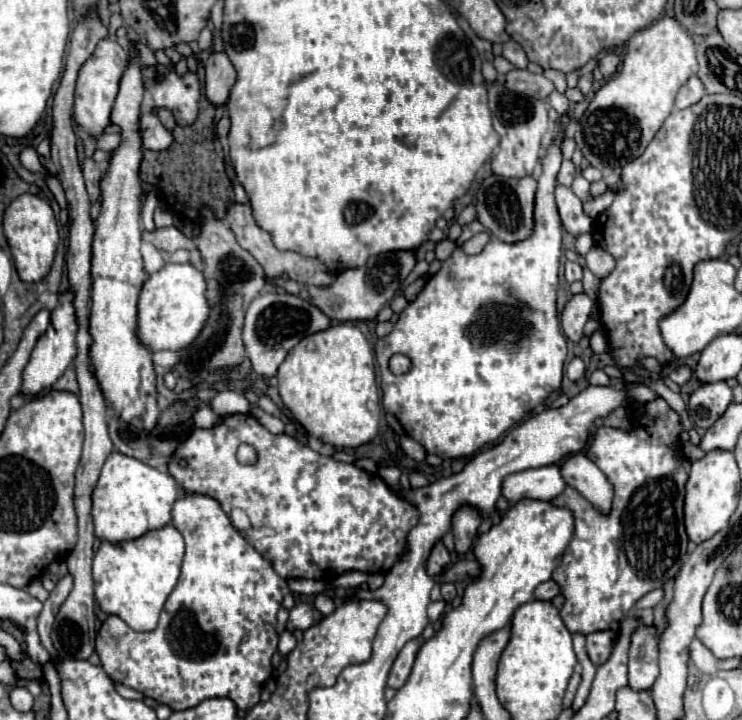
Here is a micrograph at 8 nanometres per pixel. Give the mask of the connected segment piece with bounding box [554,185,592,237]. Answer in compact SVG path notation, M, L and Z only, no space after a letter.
M558 185L554 191L554 197L556 197L556 205L558 205L562 225L570 235L578 237L582 233L592 231L592 219L584 213L582 201L572 193L570 187Z

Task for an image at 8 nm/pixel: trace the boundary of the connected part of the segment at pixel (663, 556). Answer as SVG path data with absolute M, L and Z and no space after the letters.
M662 399L648 401L644 411L632 421L632 429L598 427L586 449L586 457L594 461L614 487L610 513L596 509L580 491L566 485L566 489L550 503L554 507L570 509L574 515L574 535L564 551L562 563L554 569L552 579L560 585L564 607L560 609L562 621L570 633L596 633L614 629L620 619L632 611L634 603L648 591L662 587L674 579L688 555L688 535L684 527L684 495L688 481L688 463L680 455L680 433L684 431L680 415Z

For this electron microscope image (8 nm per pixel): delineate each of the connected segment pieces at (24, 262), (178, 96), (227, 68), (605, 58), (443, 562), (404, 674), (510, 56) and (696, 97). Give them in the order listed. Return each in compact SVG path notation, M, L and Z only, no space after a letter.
M24 193L16 197L4 211L4 235L8 239L10 253L14 257L14 265L20 279L40 281L50 271L58 245L58 225L50 203L32 193Z
M164 65L156 67L164 73L164 81L152 83L154 109L168 107L178 125L190 125L198 117L198 99L200 99L200 83L194 73L178 77L174 71L168 71Z
M212 53L206 61L204 93L212 105L226 105L228 93L236 81L236 71L226 53Z
M608 51L608 53L602 55L602 59L598 63L598 69L604 77L612 77L618 71L618 63L620 63L620 57L614 51Z
M438 541L438 543L432 547L432 553L430 553L428 563L426 563L426 565L428 565L428 575L434 577L434 575L442 573L450 563L452 563L452 559L450 559L448 549L444 547L442 541Z
M414 639L414 641L410 641L410 643L404 645L404 649L398 653L398 657L396 657L396 661L394 661L392 669L390 669L388 687L400 689L406 683L406 679L408 679L408 675L412 671L412 665L414 665L414 657L416 657L418 647L420 647L418 639Z
M508 41L504 43L504 53L502 53L514 67L518 69L524 69L528 65L528 57L524 53L524 49L516 43L516 41Z
M692 75L684 83L684 87L678 91L678 95L676 95L676 107L678 109L686 109L686 107L698 103L704 95L706 95L706 89L702 89L702 81L698 81L698 77Z

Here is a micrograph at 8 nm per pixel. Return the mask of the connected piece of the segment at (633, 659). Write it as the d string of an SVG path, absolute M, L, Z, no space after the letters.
M640 617L628 657L628 685L638 691L650 689L658 677L658 633L654 625L642 623Z

